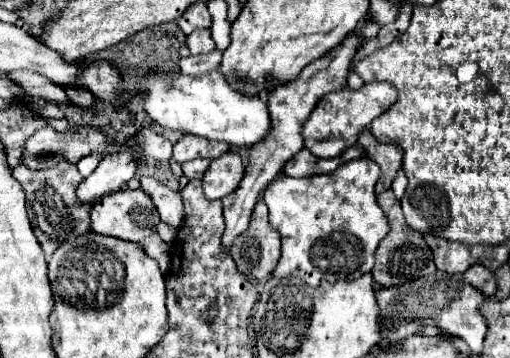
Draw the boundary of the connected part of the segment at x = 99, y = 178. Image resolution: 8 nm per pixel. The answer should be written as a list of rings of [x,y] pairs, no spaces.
[[[129,153],[105,157],[99,163],[99,167],[79,183],[75,191],[79,203],[91,205],[99,197],[123,189],[129,183],[129,179],[135,177],[135,171],[137,163],[133,161],[133,157],[129,157]]]

